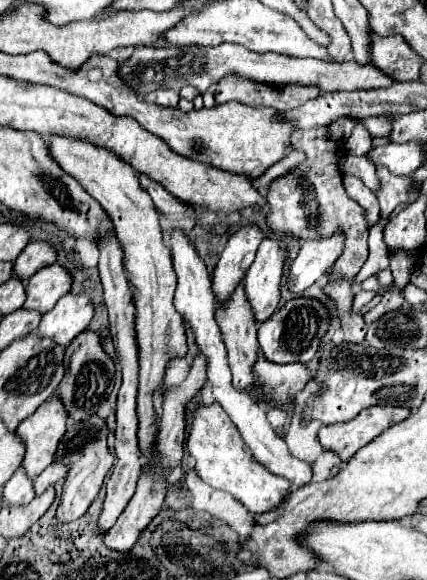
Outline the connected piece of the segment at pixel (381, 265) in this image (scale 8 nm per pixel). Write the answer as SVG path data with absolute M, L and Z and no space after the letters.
M400 203L388 217L380 217L372 227L370 227L370 257L368 257L368 261L364 263L364 267L362 267L362 271L354 277L356 281L354 281L354 291L358 293L360 291L360 285L362 285L362 281L364 279L368 279L368 277L372 277L376 271L380 271L380 269L388 269L390 267L390 253L388 253L388 249L386 249L386 245L384 245L384 241L382 241L382 229L384 229L384 225L388 225L390 221L392 221L392 217L396 217L396 213L400 213L402 209L406 209L408 207L408 203Z

